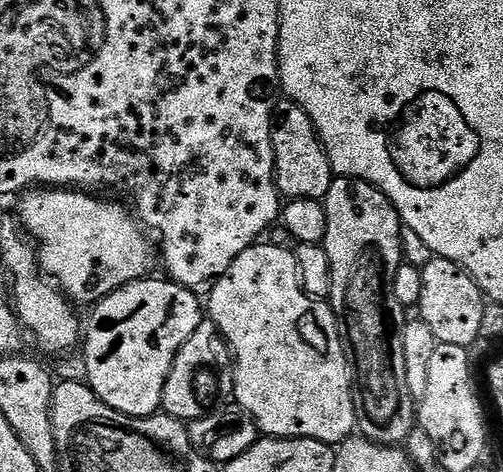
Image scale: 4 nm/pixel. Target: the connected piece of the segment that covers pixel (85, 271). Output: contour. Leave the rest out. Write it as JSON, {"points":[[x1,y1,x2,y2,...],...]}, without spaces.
{"points":[[31,189,21,196,22,199,22,215,20,215,20,222,25,228,25,234,31,237,38,246,38,264,42,271,45,272,51,280,56,281,57,286,61,288,63,292,75,304,87,303,87,305,93,305,98,302,99,299,103,299,105,295,112,294,116,289,120,289,124,285,128,285,132,281,137,279,147,278,151,274,150,271,156,267,156,247,153,242,150,243,147,232,140,226,137,218,132,217,129,210,126,211,118,203,101,203,101,198,95,197,93,194,87,193,81,189]]}

